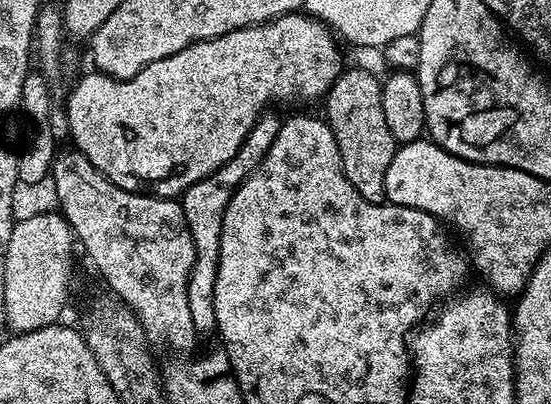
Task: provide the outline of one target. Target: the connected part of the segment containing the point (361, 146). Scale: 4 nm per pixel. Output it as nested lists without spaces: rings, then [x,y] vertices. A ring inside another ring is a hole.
[[[347,67],[336,78],[336,82],[326,91],[324,105],[326,113],[324,119],[330,126],[330,134],[336,138],[336,146],[340,150],[340,162],[348,182],[356,186],[356,190],[368,202],[380,204],[386,200],[384,190],[384,174],[388,174],[388,162],[392,162],[396,147],[392,138],[392,130],[388,130],[388,122],[384,122],[384,105],[380,103],[382,97],[382,80],[374,77],[366,68]]]

